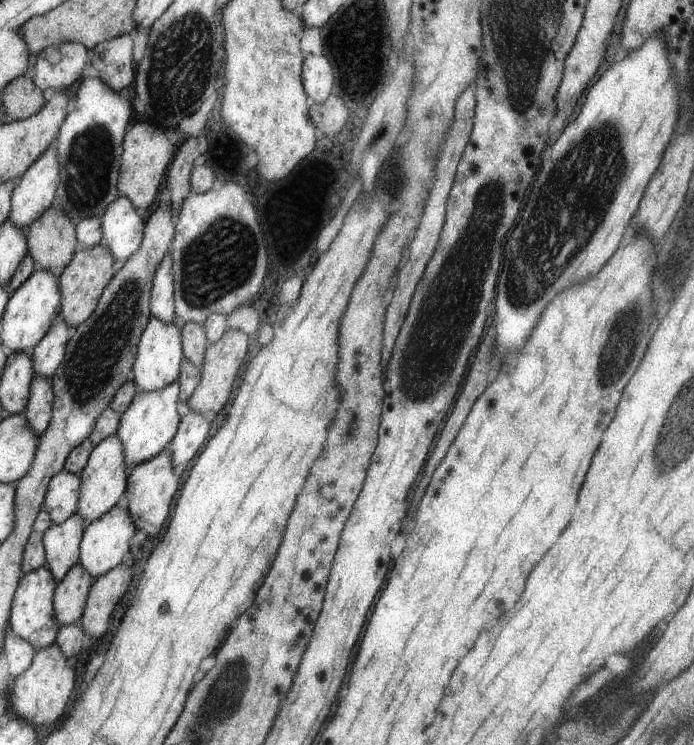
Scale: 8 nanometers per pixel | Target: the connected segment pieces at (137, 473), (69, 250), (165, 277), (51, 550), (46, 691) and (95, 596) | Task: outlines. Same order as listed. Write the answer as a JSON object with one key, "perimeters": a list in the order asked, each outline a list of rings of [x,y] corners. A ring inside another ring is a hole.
{"perimeters":[[[[165,449],[147,463],[129,469],[127,478],[127,510],[134,518],[136,528],[140,528],[140,532],[148,532],[150,536],[158,534],[164,528],[164,522],[168,520],[174,494],[180,488],[180,478],[174,474],[174,458],[171,457],[170,450]]],[[[53,204],[35,223],[31,224],[26,237],[27,248],[30,250],[27,254],[34,260],[37,268],[47,269],[48,272],[59,276],[71,263],[78,235],[74,232],[72,222],[62,208],[56,208]]],[[[170,252],[160,264],[154,282],[151,284],[151,315],[172,324],[177,320],[175,313],[175,280],[174,265]]],[[[76,514],[63,524],[53,525],[43,536],[43,546],[46,550],[46,566],[60,582],[78,562],[78,544],[83,540],[84,520]]],[[[56,644],[36,650],[30,667],[15,678],[12,688],[13,715],[26,720],[36,728],[38,724],[52,724],[66,712],[72,690],[76,686],[76,672],[68,666],[68,659]]],[[[126,562],[120,564],[107,575],[96,578],[87,599],[87,607],[79,621],[84,632],[92,636],[92,640],[102,638],[110,628],[112,608],[120,602],[132,582],[132,570]]]]}

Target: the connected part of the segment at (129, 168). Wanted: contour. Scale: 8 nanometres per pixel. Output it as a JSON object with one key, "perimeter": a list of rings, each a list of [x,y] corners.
{"perimeter":[[[139,120],[132,126],[131,131],[127,133],[127,139],[124,140],[124,155],[121,156],[123,168],[120,168],[120,177],[118,188],[123,197],[135,205],[135,208],[150,208],[156,200],[158,186],[164,180],[166,166],[170,164],[176,152],[174,144],[168,140],[166,132],[159,125],[152,124],[151,121]]]}

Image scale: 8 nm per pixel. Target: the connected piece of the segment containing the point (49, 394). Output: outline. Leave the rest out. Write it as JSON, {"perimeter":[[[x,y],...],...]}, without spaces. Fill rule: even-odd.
{"perimeter":[[[36,375],[31,382],[28,403],[23,414],[30,422],[31,428],[39,435],[42,435],[50,424],[53,401],[54,394],[51,380]]]}

